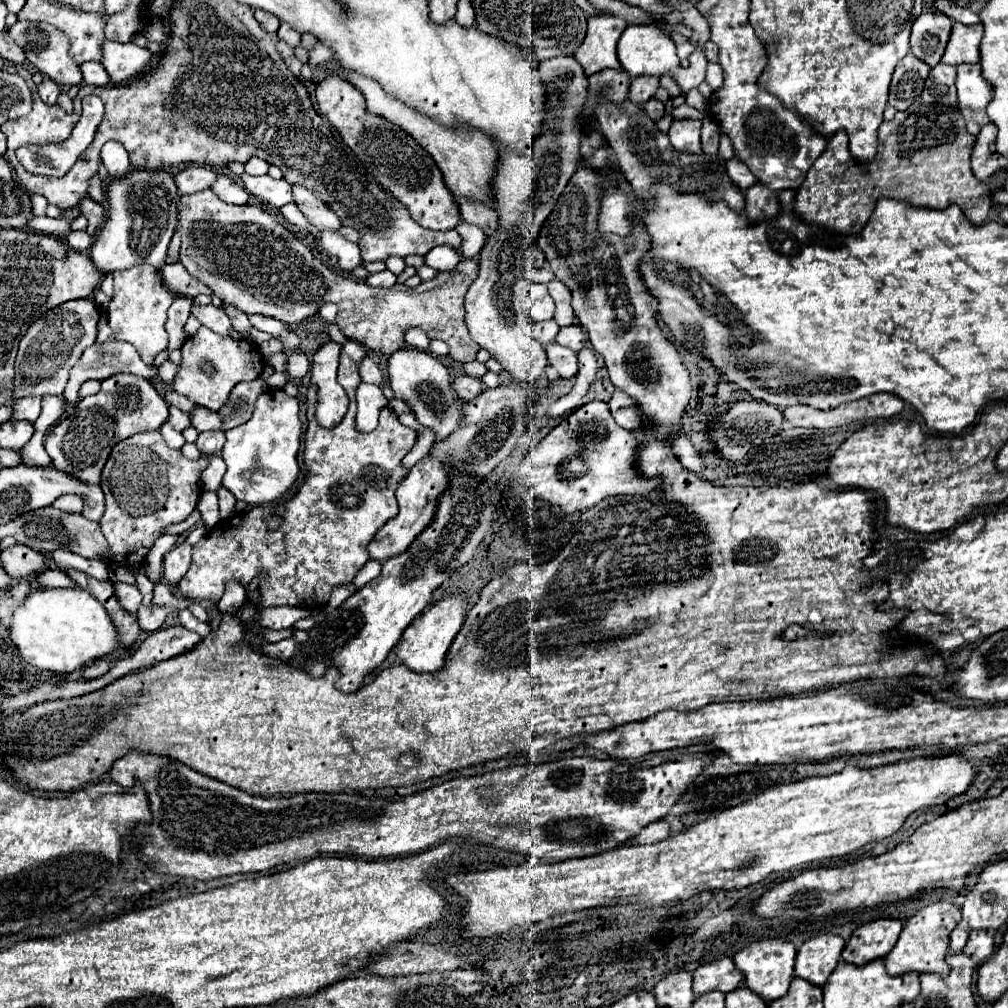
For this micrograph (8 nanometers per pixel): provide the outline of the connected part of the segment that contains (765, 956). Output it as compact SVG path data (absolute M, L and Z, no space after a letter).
M762 939L762 941L754 941L748 947L744 947L742 951L738 951L734 955L734 963L742 971L746 985L754 993L758 993L766 1001L774 1001L788 993L788 985L794 977L794 955L796 955L796 949L790 941Z

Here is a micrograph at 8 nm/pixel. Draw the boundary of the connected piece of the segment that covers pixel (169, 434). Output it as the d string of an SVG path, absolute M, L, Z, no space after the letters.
M166 423L166 425L162 425L160 433L162 433L162 437L164 437L166 445L168 445L168 447L172 447L172 449L180 449L180 447L186 443L186 441L184 441L184 437L182 437L178 431L174 431L168 423Z

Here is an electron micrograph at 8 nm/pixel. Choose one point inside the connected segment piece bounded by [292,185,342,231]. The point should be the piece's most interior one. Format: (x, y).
(320, 215)

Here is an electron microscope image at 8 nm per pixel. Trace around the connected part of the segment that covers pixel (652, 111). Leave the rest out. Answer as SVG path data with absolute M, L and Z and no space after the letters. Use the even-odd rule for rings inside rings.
M656 97L648 99L648 103L644 105L644 109L646 109L646 113L648 113L652 119L660 119L660 117L664 115L664 103L658 101Z

